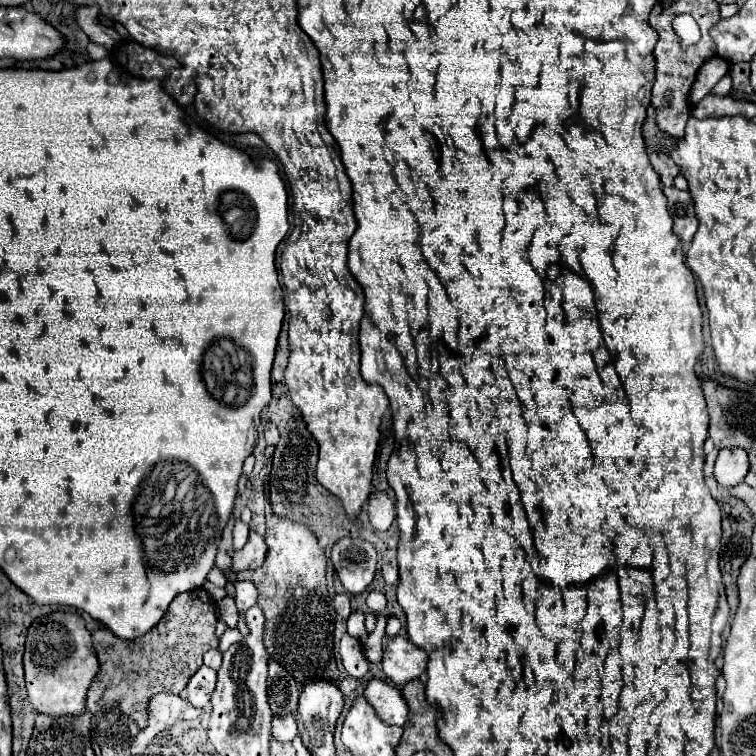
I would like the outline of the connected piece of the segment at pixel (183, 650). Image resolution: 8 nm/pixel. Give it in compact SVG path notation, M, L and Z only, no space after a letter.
M203 588L179 594L161 622L137 640L119 640L107 628L93 632L93 646L101 662L99 676L87 692L87 710L97 712L103 706L119 706L137 726L145 728L149 720L149 700L159 694L179 694L189 678L203 664L203 654L219 644L215 634L215 604Z

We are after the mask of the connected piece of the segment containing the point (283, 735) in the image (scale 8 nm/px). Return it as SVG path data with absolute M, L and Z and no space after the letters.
M287 718L287 724L281 720L273 722L273 738L281 742L293 742L297 736L297 722L293 718Z

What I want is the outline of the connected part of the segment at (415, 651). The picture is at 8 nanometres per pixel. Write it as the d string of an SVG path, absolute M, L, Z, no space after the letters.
M395 636L387 642L381 664L385 676L395 686L403 686L411 680L417 680L425 672L427 654L421 648L413 646L407 638Z

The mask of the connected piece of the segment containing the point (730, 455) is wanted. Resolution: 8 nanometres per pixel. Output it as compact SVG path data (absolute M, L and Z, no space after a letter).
M741 448L719 450L717 462L715 462L715 480L721 486L741 484L747 472L749 472L749 460L747 460L745 450L741 450Z

